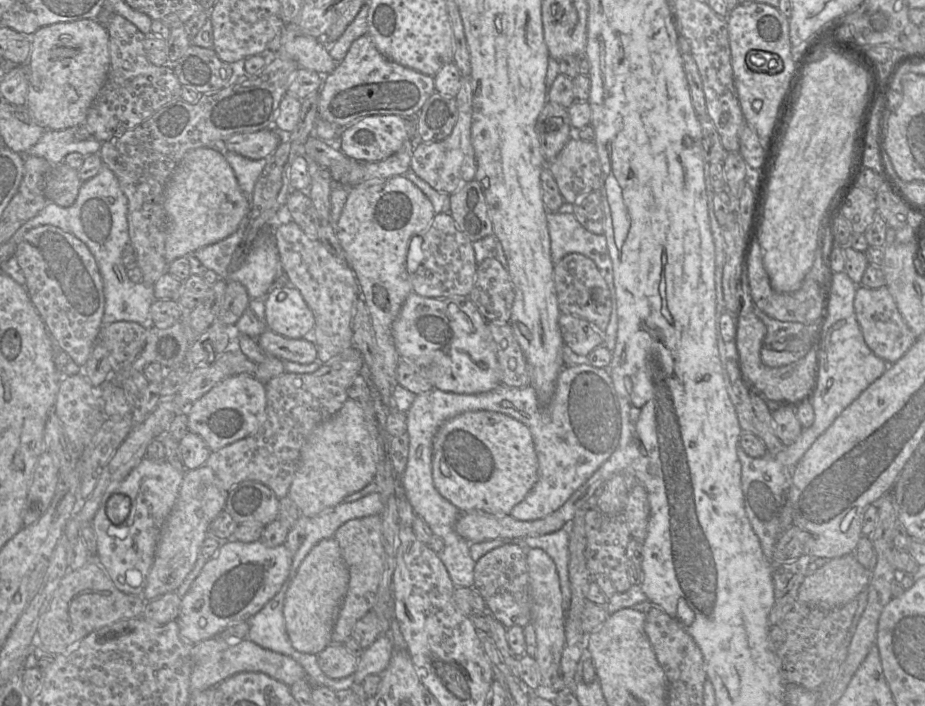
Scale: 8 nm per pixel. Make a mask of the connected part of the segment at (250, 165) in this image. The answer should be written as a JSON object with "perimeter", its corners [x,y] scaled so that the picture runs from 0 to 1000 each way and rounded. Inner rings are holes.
{"perimeter":[[[242,200],[231,201],[231,208],[229,211],[234,211],[243,221],[245,229],[253,242],[261,271],[271,289],[274,266],[289,232],[289,222],[278,227],[266,224],[254,215],[246,214],[242,207]]]}

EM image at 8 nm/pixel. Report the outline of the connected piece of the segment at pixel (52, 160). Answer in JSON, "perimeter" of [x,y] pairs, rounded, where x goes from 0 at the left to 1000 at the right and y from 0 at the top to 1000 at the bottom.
{"perimeter":[[[84,180],[49,184],[41,201],[28,218],[45,222],[55,234],[63,234],[69,228],[71,220],[78,215],[84,215],[91,221],[107,217],[110,204],[108,200],[103,197],[84,200],[81,197],[80,191]]]}

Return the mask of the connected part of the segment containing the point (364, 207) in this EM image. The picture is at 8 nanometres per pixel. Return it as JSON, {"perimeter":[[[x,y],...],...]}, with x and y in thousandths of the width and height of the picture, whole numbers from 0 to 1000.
{"perimeter":[[[427,248],[417,254],[403,254],[378,266],[368,309],[363,316],[363,333],[370,348],[374,370],[386,394],[390,419],[401,448],[406,489],[414,506],[416,528],[423,534],[424,559],[428,545],[428,523],[434,510],[424,476],[424,460],[431,446],[434,435],[446,412],[439,368],[444,339],[457,333],[470,306],[469,295],[463,279],[437,248]]]}

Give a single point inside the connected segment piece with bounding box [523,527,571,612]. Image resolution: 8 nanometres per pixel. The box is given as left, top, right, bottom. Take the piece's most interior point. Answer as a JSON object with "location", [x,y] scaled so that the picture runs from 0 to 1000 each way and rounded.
{"location":[601,771]}

